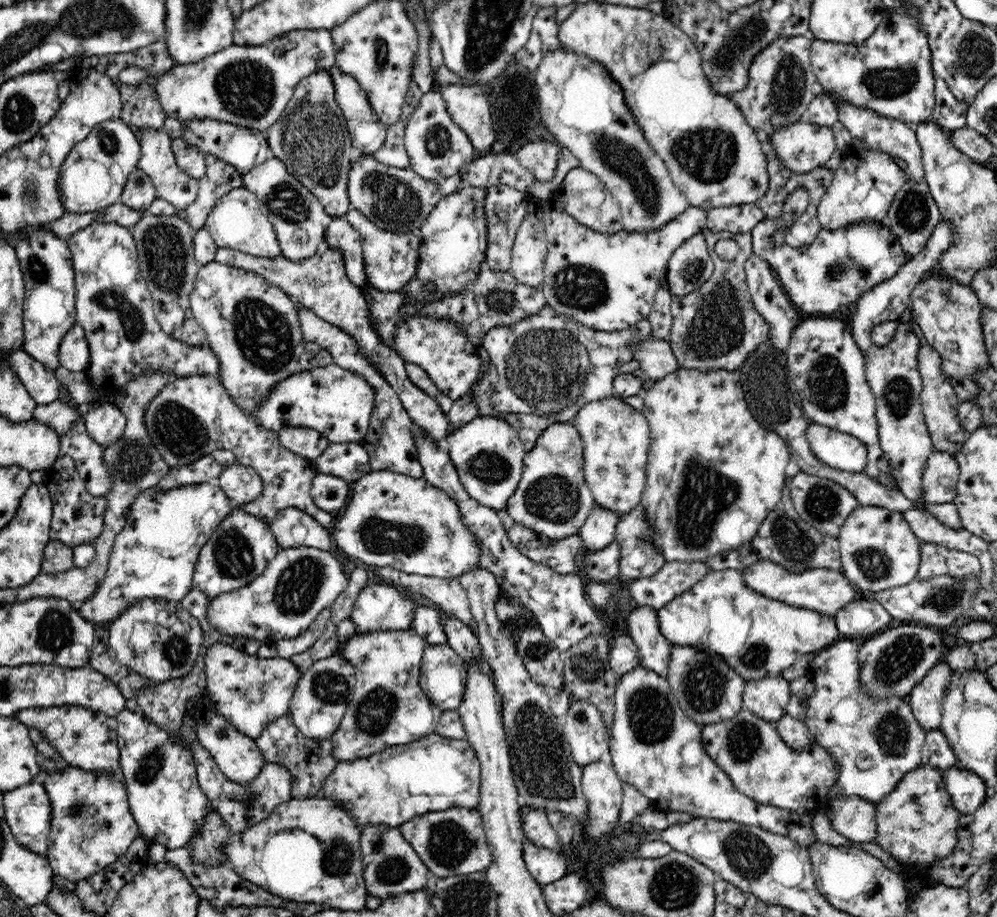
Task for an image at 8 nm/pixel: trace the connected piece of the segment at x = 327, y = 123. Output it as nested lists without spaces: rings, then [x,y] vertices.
[[[327,70],[311,74],[296,85],[293,97],[284,109],[282,116],[267,130],[266,144],[272,156],[284,162],[286,170],[319,200],[328,216],[334,218],[346,215],[350,208],[347,194],[349,170],[354,160],[355,150],[351,144],[351,136],[344,113],[338,107],[338,103],[334,101],[334,83]]]

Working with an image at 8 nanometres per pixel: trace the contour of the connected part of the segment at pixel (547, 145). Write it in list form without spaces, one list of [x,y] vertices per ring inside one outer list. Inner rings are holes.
[[[536,141],[526,144],[515,154],[523,167],[534,175],[535,181],[548,182],[555,177],[562,146],[554,141]]]

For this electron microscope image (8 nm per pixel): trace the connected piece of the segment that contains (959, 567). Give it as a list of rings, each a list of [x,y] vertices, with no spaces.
[[[920,543],[920,566],[918,579],[930,580],[935,576],[950,576],[958,581],[978,576],[980,570],[978,557],[932,543]]]

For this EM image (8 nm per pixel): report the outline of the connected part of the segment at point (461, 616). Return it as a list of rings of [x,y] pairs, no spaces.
[[[396,569],[375,570],[376,576],[390,580],[398,586],[412,588],[412,592],[420,593],[422,597],[430,598],[440,610],[462,621],[478,636],[478,625],[471,613],[467,592],[462,588],[459,579],[427,577],[424,575],[406,574]]]

